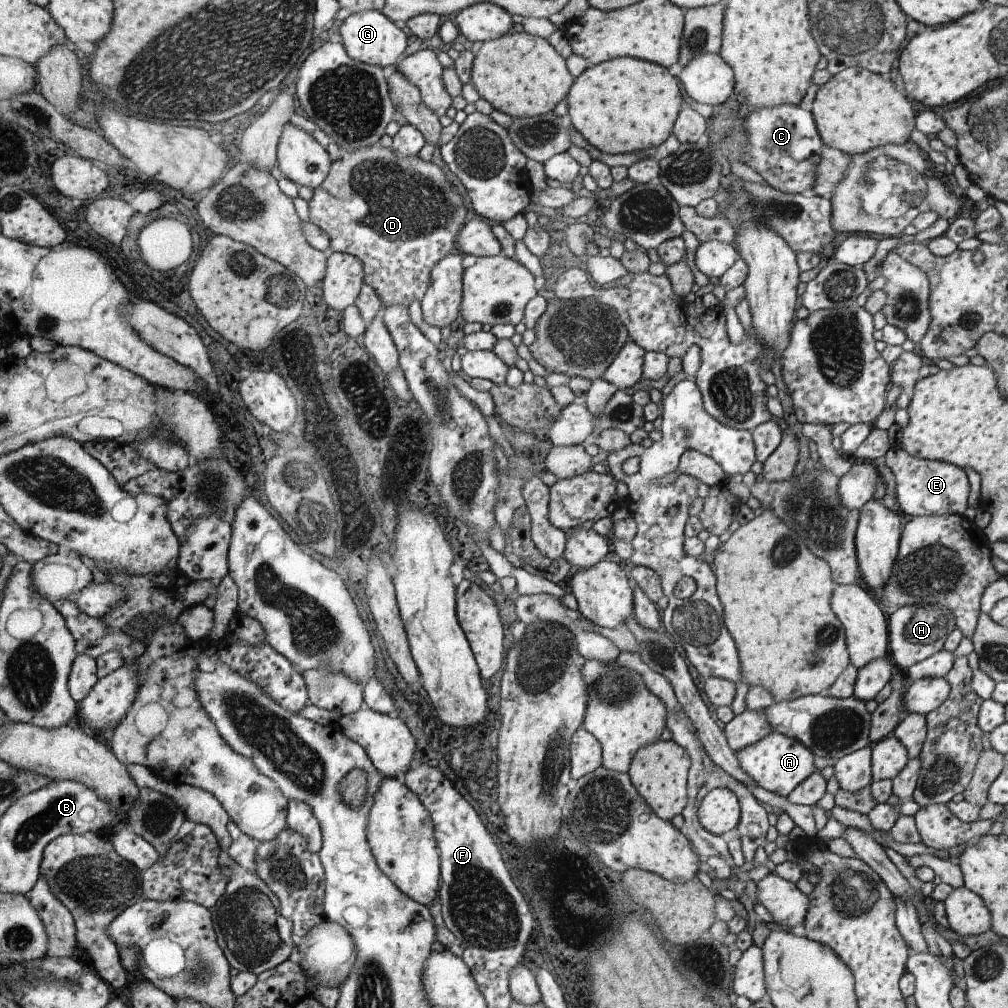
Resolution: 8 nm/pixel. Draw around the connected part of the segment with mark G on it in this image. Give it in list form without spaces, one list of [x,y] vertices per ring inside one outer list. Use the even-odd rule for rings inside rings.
[[[376,10],[364,11],[361,13],[351,13],[340,27],[342,43],[348,53],[360,62],[369,62],[370,65],[376,66],[396,66],[398,58],[406,50],[408,36],[394,24],[383,12]]]

